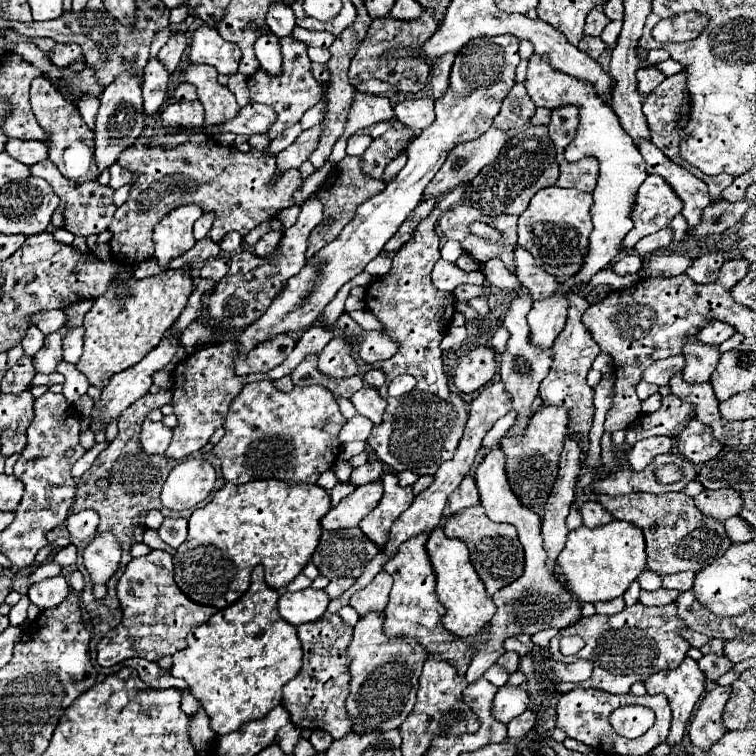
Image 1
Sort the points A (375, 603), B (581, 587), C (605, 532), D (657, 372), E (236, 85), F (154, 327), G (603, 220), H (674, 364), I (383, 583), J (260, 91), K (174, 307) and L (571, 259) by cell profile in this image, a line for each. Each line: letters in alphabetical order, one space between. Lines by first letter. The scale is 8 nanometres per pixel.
A I
B C
D H
E
F K
G
J
L

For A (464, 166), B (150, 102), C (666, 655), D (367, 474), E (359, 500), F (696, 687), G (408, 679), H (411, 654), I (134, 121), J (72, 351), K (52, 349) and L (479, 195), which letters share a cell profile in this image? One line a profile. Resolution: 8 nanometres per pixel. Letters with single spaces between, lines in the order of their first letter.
A
B
C
D
E
F
G H
I
J
K
L

